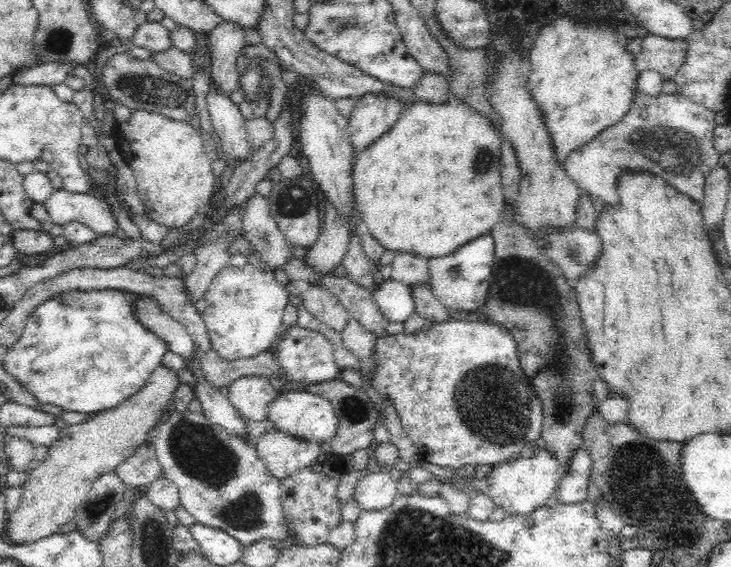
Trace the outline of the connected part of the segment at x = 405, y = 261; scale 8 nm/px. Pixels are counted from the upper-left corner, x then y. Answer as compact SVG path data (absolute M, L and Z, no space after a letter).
M397 252L393 259L391 278L407 285L429 282L427 259L407 252Z

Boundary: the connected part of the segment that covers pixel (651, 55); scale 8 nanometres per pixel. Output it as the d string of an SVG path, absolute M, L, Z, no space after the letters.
M648 34L642 38L641 45L647 69L658 71L664 80L672 79L685 62L687 44L684 40Z

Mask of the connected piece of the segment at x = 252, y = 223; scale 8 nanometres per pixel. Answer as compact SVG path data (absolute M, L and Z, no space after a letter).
M257 193L246 202L243 207L242 238L254 245L261 260L274 271L281 269L294 256L269 209L269 200Z

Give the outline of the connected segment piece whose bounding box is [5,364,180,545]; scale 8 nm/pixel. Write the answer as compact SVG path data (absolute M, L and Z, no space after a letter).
M158 366L148 382L131 397L114 408L96 413L81 424L60 428L58 440L49 448L48 457L30 470L23 486L23 495L16 510L7 516L5 532L12 544L33 543L56 534L62 525L76 516L76 508L87 499L93 482L100 475L114 471L128 457L133 456L152 430L180 384L176 370Z

